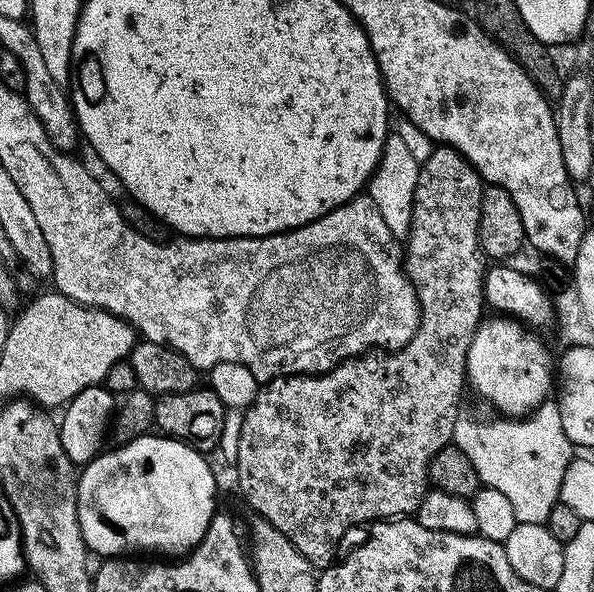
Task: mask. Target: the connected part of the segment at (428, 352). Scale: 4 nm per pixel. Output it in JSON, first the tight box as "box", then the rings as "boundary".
{"box":[237,145,487,570],"boundary":[[[437,145],[431,151],[431,159],[420,162],[409,234],[403,245],[403,260],[405,273],[409,277],[409,282],[415,287],[421,304],[421,326],[417,328],[417,334],[402,349],[362,353],[360,357],[342,361],[325,373],[274,377],[272,381],[266,381],[258,388],[257,397],[249,404],[249,408],[244,410],[242,417],[245,418],[242,419],[241,430],[237,433],[237,485],[241,488],[242,495],[249,500],[250,507],[254,509],[252,512],[264,517],[279,531],[283,531],[287,539],[291,539],[291,543],[295,543],[298,551],[312,563],[314,570],[328,569],[334,564],[338,556],[337,544],[344,539],[348,529],[353,529],[356,525],[365,527],[382,519],[405,519],[416,514],[419,503],[423,503],[426,492],[430,488],[428,465],[435,458],[436,453],[453,440],[456,421],[462,412],[461,396],[464,395],[465,389],[467,393],[465,356],[471,347],[473,336],[482,325],[481,312],[486,312],[487,309],[485,304],[487,258],[481,251],[479,239],[482,188],[483,182],[481,176],[477,174],[477,168],[450,145]]]}

